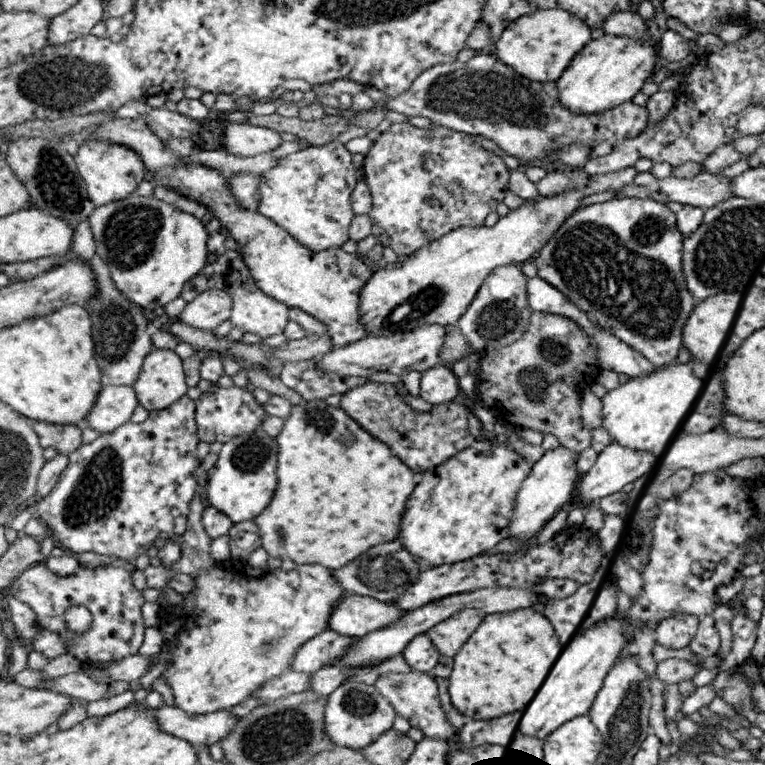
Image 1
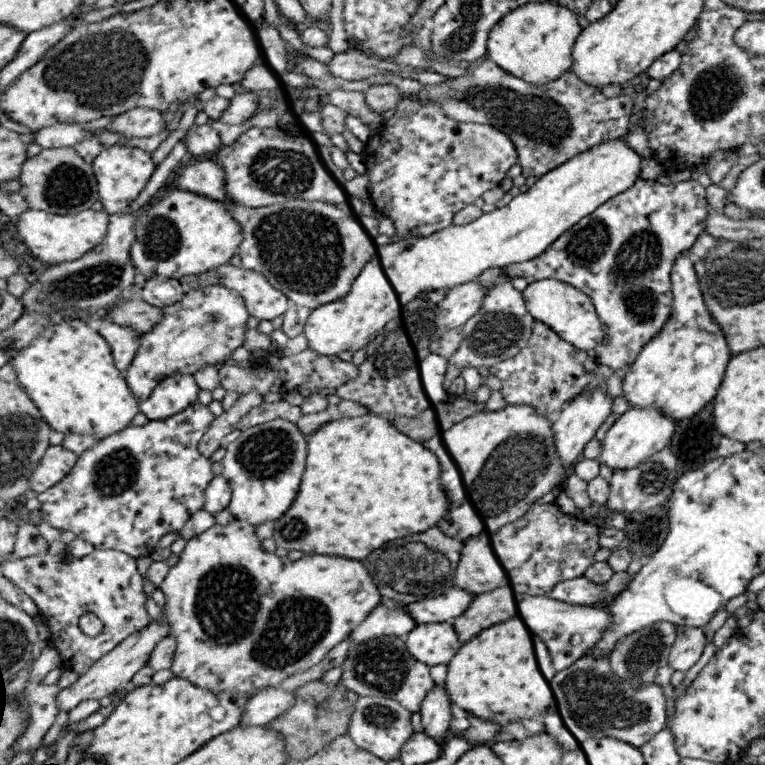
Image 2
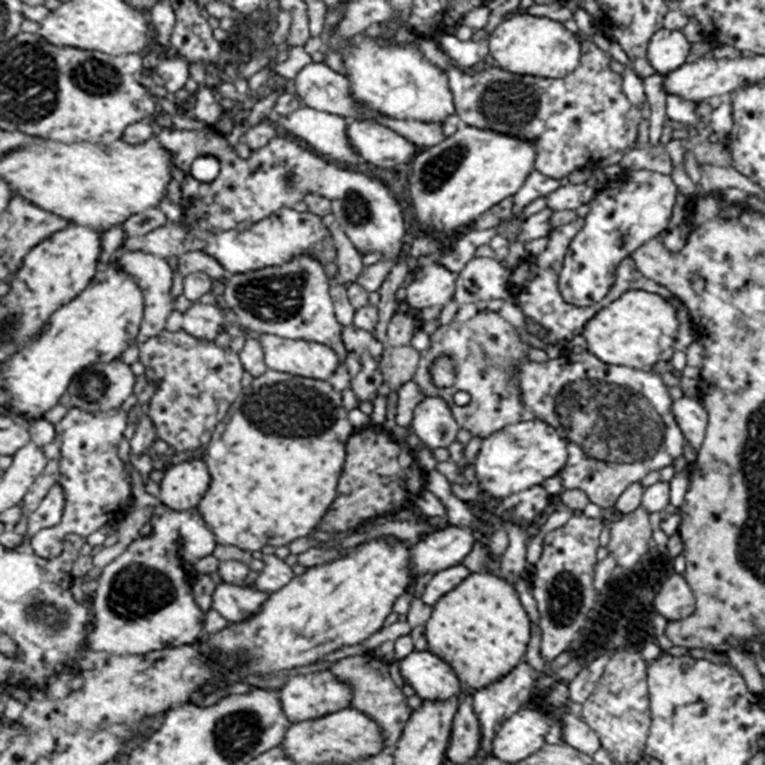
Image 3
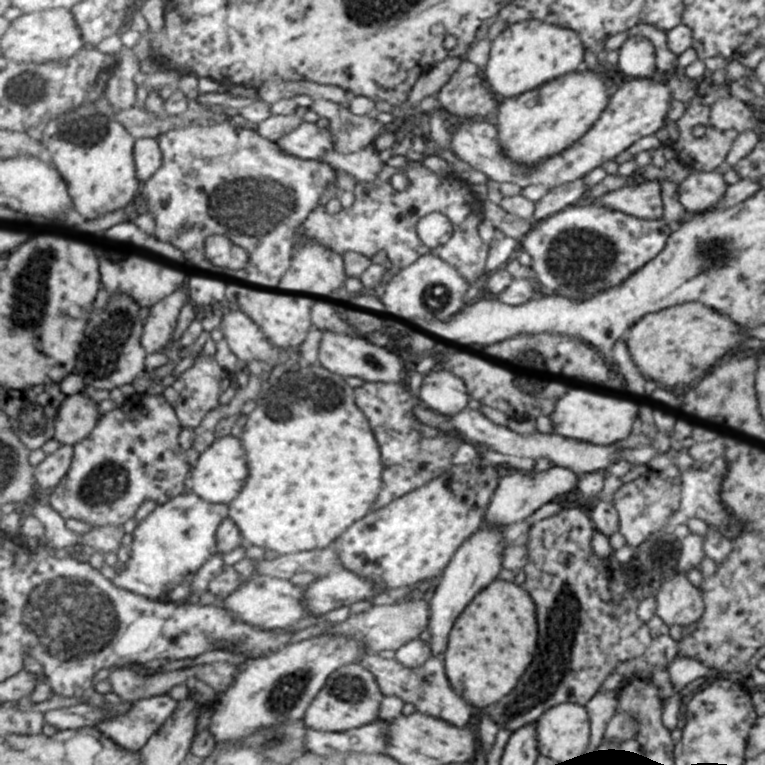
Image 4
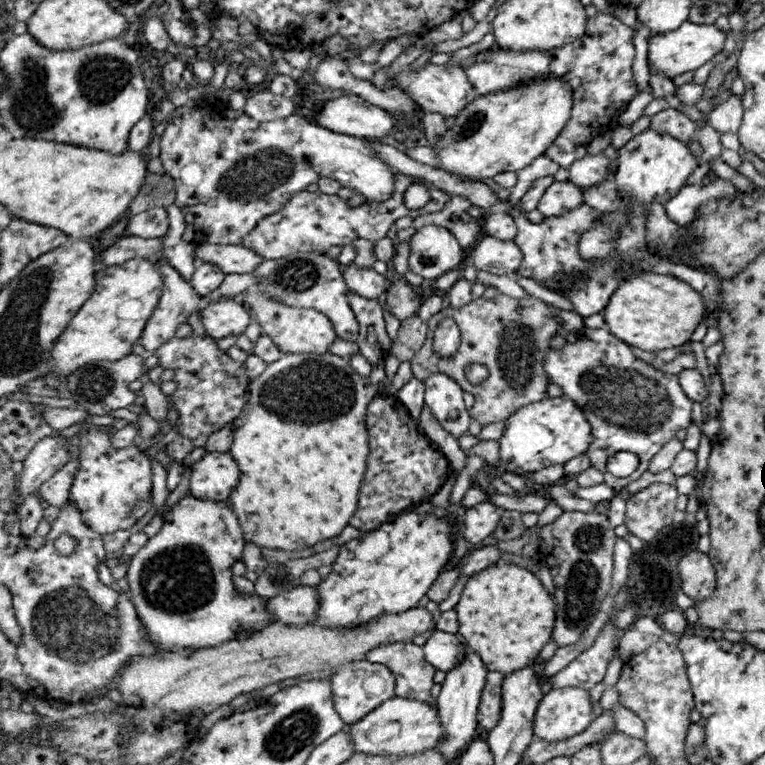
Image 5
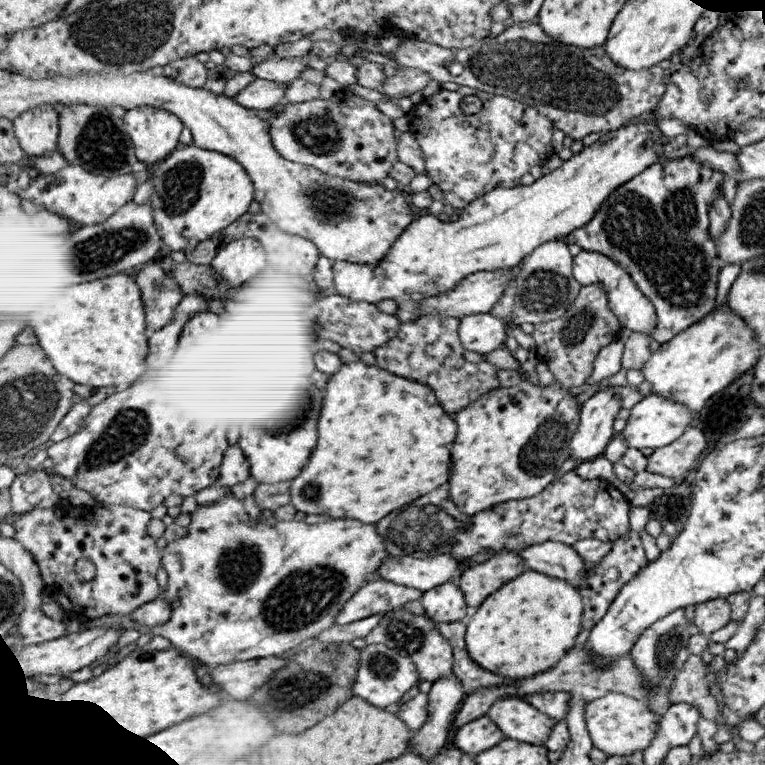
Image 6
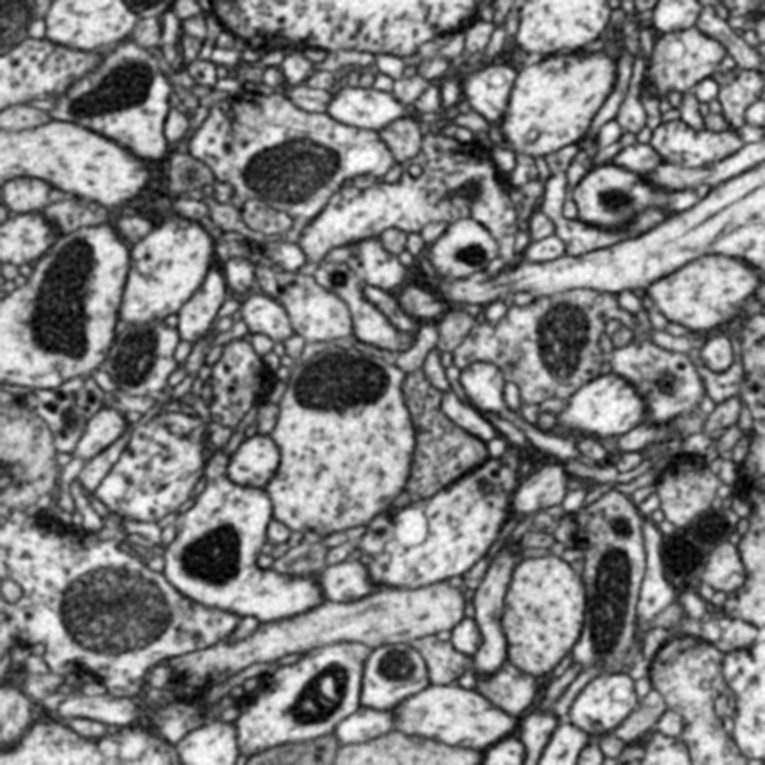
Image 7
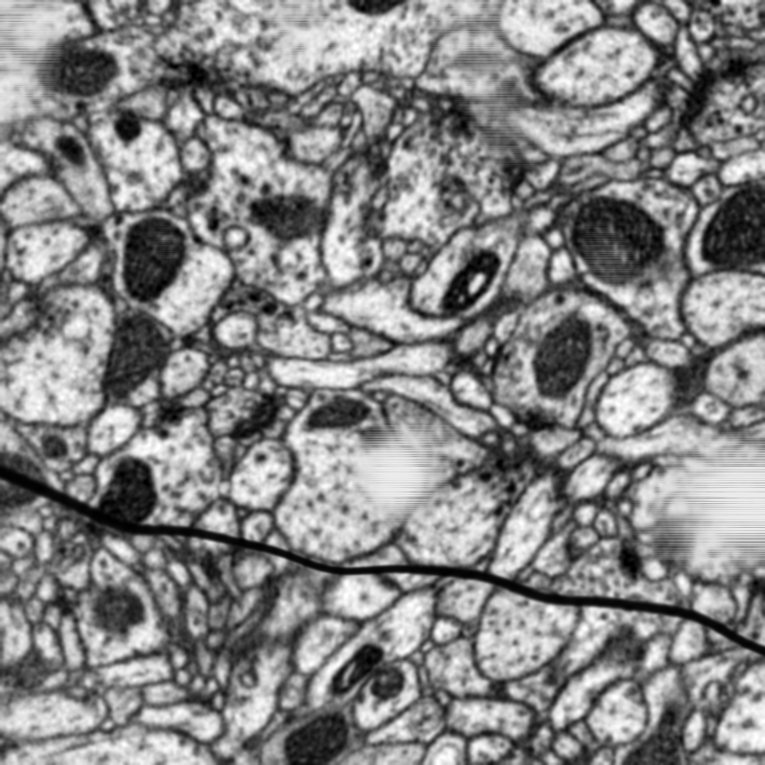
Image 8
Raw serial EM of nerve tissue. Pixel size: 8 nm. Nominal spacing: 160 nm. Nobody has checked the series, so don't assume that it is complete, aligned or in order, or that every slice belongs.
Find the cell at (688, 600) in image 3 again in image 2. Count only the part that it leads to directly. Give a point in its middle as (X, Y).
(690, 643)

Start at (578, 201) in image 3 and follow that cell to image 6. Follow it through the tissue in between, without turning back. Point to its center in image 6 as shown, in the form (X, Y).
(764, 160)

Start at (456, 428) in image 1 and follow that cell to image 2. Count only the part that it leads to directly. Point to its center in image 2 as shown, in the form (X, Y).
(393, 381)

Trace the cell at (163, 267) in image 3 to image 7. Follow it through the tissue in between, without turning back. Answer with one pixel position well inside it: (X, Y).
(202, 311)

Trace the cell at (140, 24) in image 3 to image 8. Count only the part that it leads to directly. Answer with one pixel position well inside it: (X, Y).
(52, 22)

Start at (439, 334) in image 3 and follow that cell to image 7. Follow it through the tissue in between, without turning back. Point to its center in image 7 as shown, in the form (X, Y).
(551, 349)

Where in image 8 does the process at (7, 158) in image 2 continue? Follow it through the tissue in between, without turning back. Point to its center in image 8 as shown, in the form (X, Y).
(35, 200)

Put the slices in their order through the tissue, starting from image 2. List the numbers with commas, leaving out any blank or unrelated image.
2, 6, 1, 8, 4, 7, 5, 3

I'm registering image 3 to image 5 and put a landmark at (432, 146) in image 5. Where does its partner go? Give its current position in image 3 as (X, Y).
(431, 168)

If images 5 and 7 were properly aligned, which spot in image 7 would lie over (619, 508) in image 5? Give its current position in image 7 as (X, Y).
(650, 495)

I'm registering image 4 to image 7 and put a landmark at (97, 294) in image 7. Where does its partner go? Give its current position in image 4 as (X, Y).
(64, 285)

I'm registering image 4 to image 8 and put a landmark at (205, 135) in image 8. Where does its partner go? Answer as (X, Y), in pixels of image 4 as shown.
(164, 140)

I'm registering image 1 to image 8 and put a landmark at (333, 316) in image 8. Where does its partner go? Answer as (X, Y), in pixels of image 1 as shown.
(299, 298)

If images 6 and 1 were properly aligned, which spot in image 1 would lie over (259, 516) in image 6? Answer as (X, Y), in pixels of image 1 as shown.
(238, 557)

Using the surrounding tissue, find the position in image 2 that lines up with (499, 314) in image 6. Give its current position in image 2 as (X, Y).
(441, 357)

